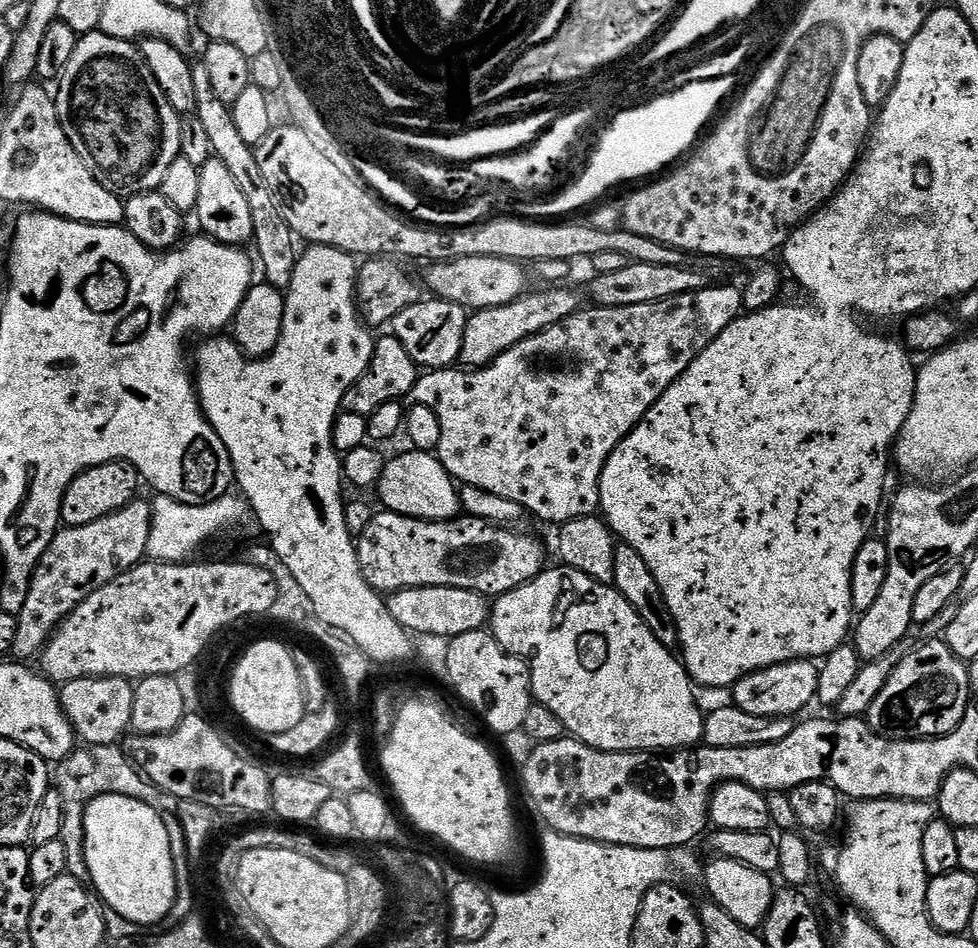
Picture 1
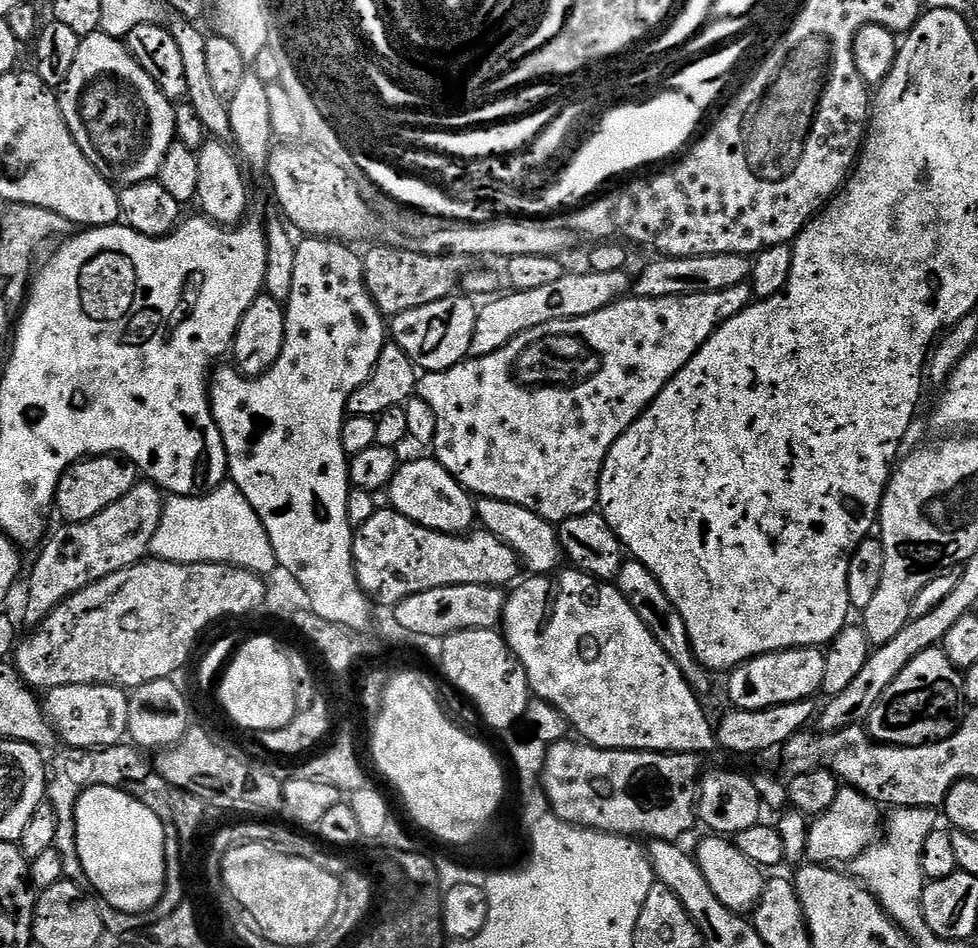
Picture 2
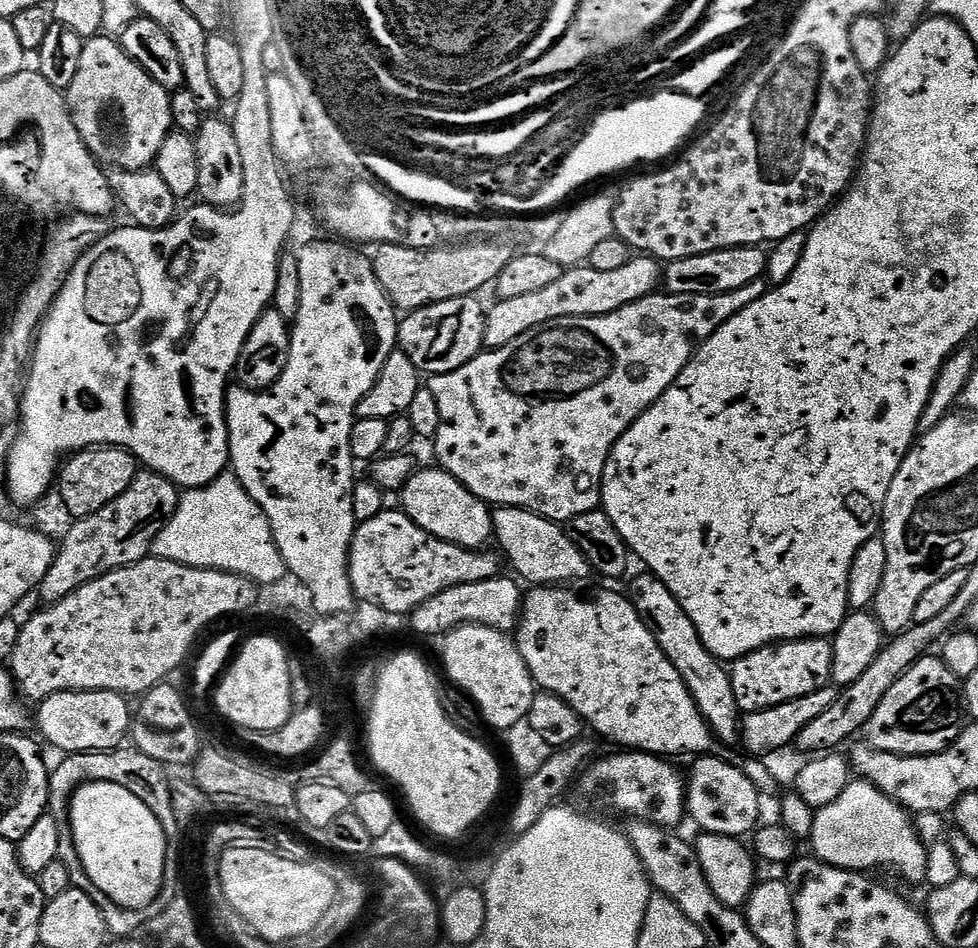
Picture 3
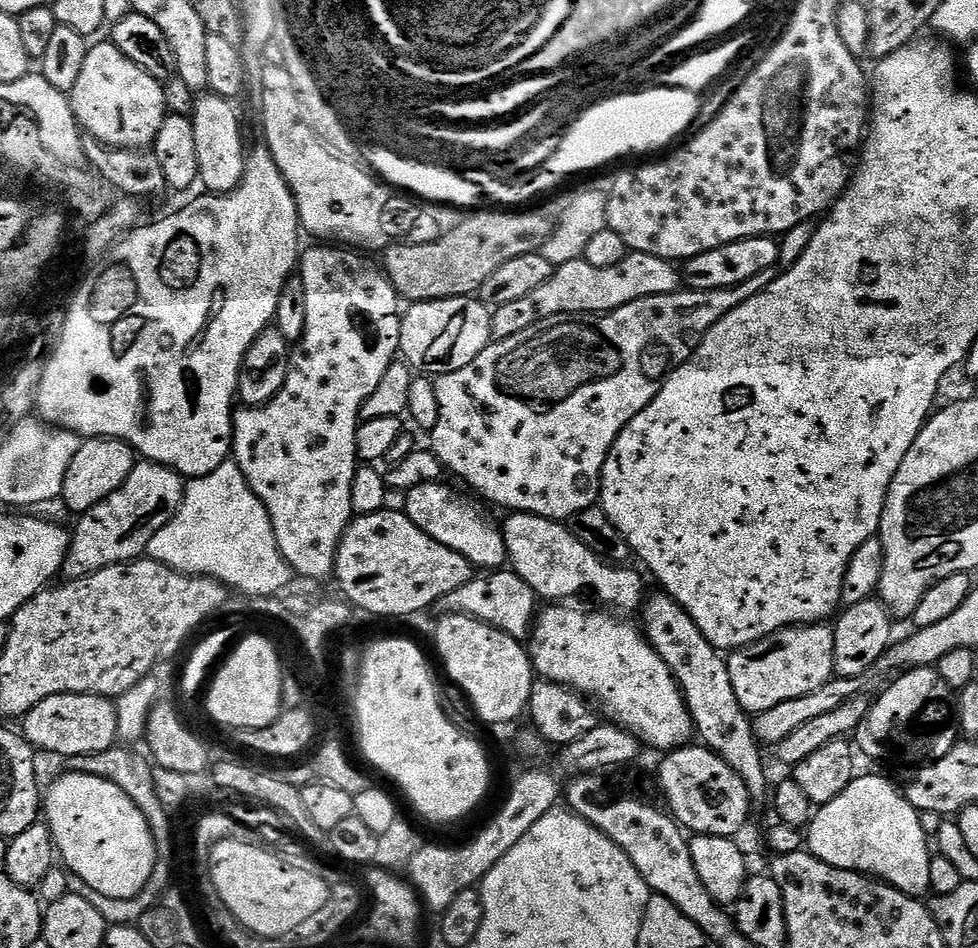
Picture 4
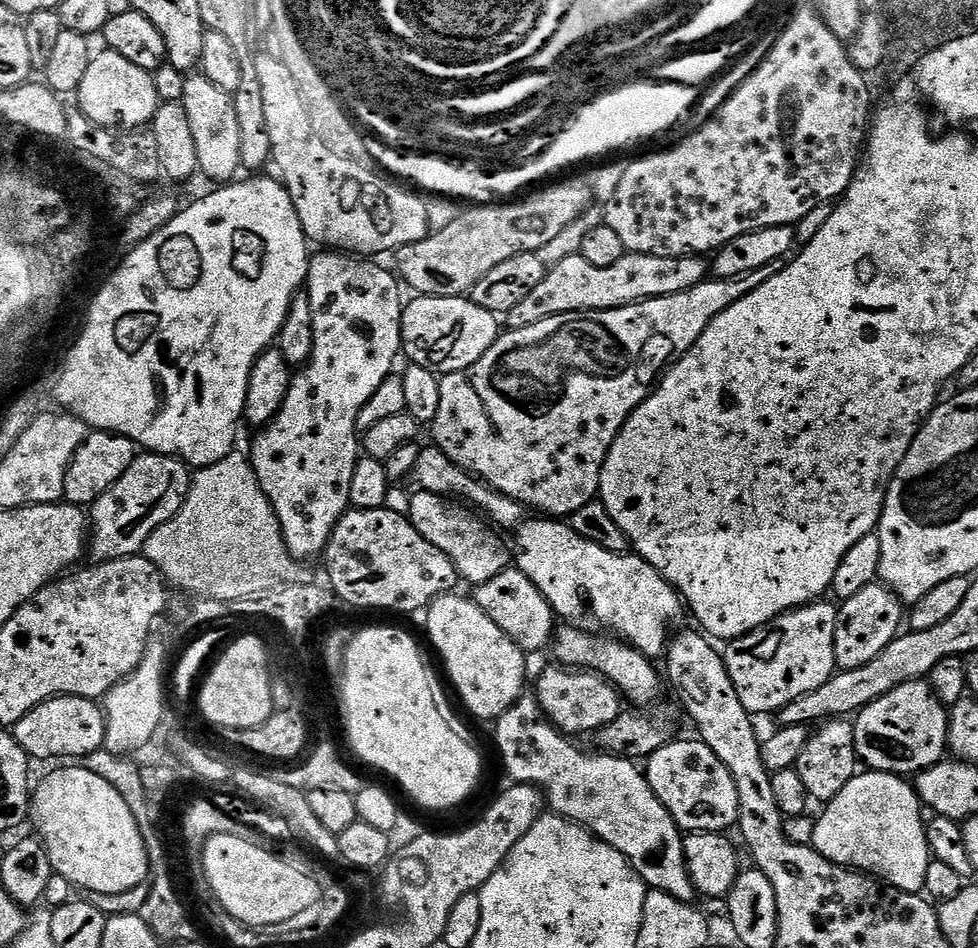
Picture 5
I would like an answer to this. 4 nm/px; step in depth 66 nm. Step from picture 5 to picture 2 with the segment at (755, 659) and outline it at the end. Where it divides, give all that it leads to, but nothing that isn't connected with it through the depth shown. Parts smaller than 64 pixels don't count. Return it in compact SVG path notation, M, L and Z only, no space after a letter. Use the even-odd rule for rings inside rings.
M791 648L785 652L771 652L733 668L728 680L731 707L742 710L766 710L786 702L810 700L824 687L826 678L825 653L820 648Z

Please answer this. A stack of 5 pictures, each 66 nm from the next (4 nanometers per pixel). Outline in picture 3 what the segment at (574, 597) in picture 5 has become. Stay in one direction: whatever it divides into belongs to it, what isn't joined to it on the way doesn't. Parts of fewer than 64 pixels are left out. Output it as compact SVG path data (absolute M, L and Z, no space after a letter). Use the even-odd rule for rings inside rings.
M497 507L492 514L492 531L495 543L500 543L503 559L512 563L511 571L521 581L529 580L529 585L568 586L571 580L584 580L593 575L582 550L574 546L567 531L555 520L547 520L525 508Z

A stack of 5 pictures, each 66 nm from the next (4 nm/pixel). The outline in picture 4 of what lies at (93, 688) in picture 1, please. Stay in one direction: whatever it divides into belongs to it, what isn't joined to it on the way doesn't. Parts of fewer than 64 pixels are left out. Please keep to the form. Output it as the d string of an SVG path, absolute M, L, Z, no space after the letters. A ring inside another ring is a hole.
M58 694L38 702L27 714L22 717L22 735L33 749L41 753L53 752L56 756L67 758L69 756L85 756L86 754L98 754L102 750L110 750L118 740L118 714L116 705L109 697L95 696L94 694Z

